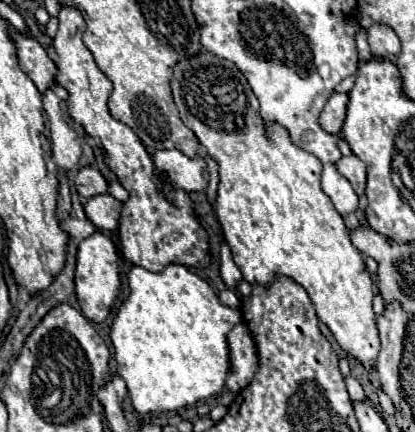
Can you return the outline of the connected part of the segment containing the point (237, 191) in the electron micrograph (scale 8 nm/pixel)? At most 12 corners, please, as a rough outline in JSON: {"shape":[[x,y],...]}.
{"shape":[[177,62],[243,278],[307,290],[371,368],[373,280],[323,170],[233,62]]}

